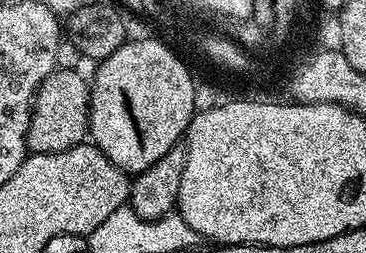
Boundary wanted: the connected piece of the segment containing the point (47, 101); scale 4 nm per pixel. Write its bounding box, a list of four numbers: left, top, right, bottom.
[27,69,91,155]

